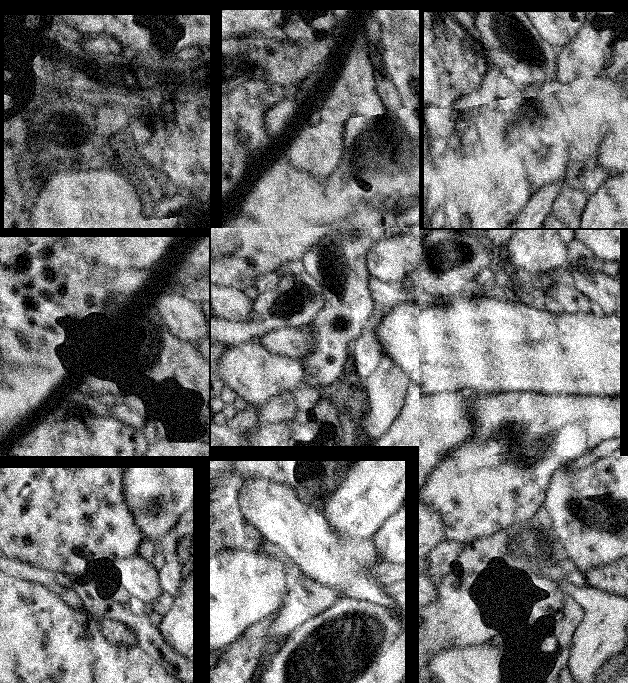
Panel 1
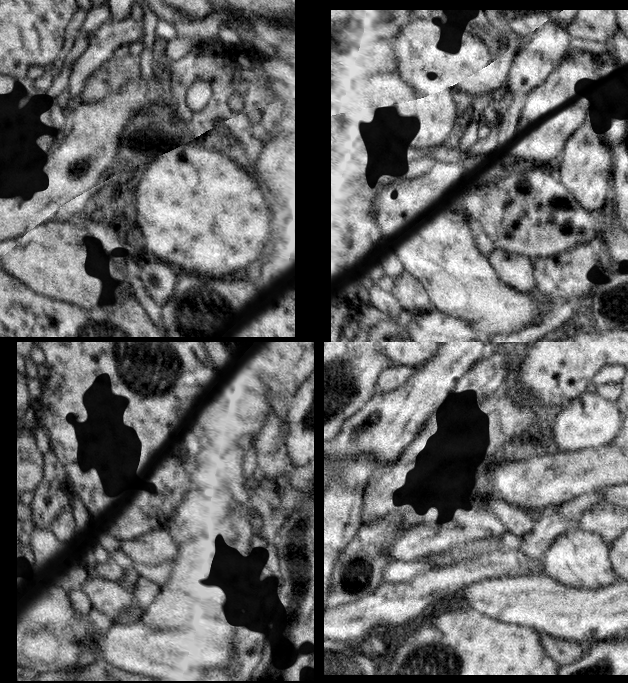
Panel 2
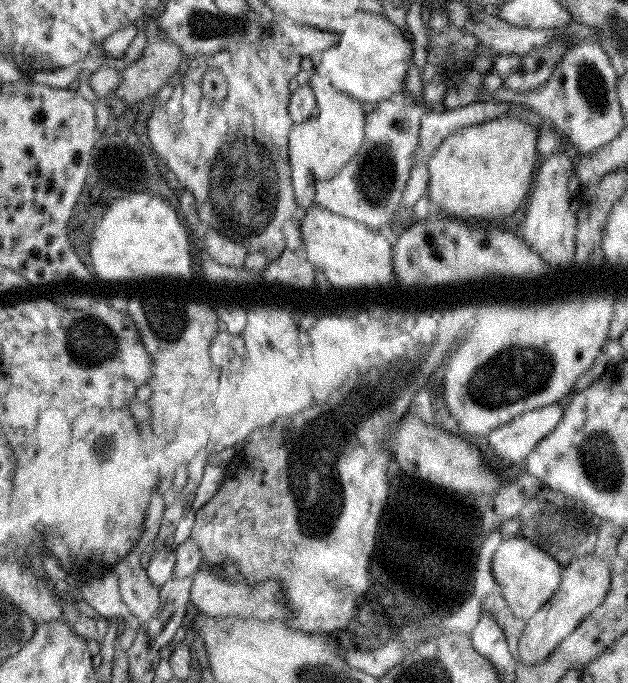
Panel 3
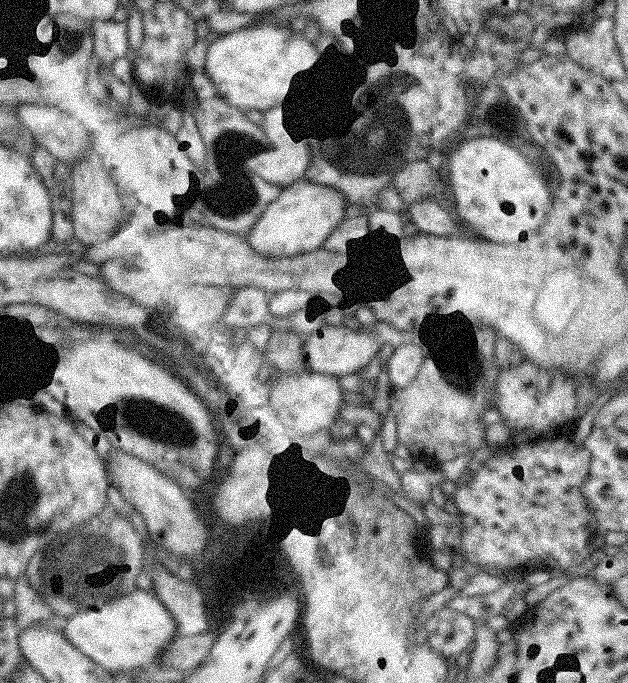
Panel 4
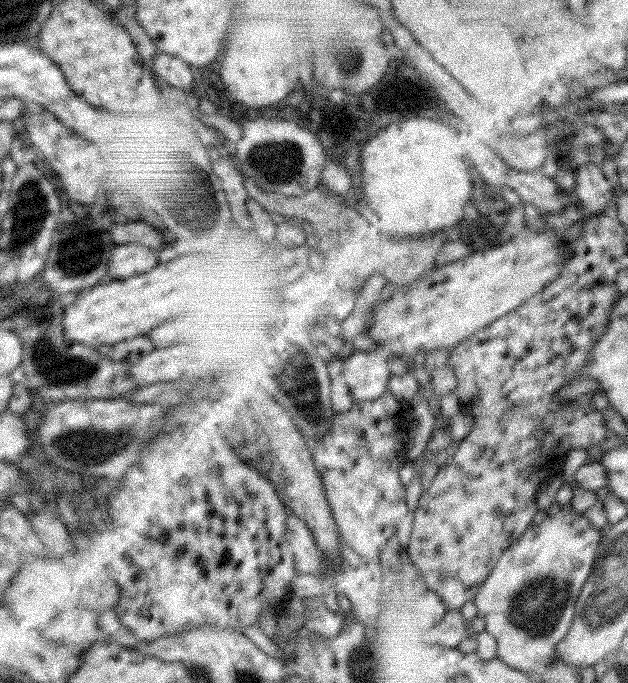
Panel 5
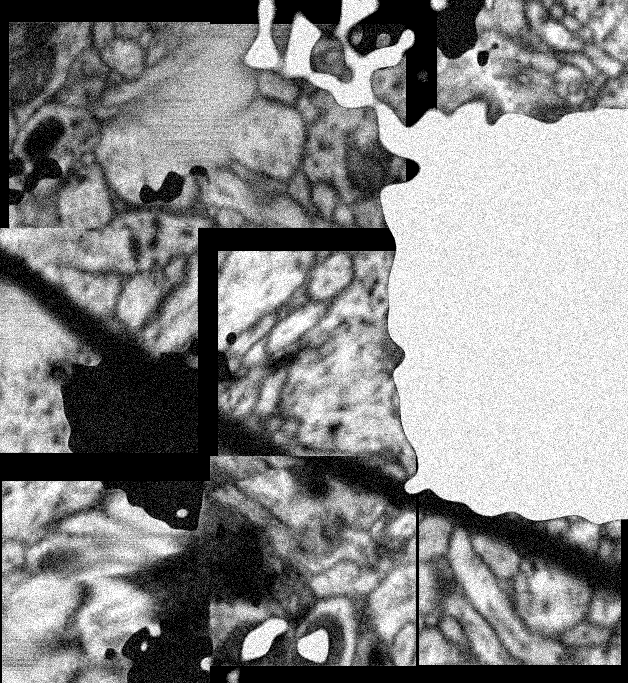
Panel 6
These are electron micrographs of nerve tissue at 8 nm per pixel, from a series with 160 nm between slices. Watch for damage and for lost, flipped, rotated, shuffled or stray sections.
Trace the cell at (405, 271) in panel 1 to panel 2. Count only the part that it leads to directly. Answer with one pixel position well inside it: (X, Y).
(434, 244)

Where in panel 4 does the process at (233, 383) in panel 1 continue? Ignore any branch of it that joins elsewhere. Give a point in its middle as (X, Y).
(308, 402)

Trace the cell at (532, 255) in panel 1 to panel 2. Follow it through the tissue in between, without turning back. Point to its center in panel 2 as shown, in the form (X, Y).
(587, 161)

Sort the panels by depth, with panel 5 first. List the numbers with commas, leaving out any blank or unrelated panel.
5, 2, 6, 3, 4, 1

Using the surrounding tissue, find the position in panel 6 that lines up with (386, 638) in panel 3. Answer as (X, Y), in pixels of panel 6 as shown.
(290, 594)

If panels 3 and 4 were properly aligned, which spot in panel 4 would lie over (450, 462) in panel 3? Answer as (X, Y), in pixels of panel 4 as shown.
(196, 511)

